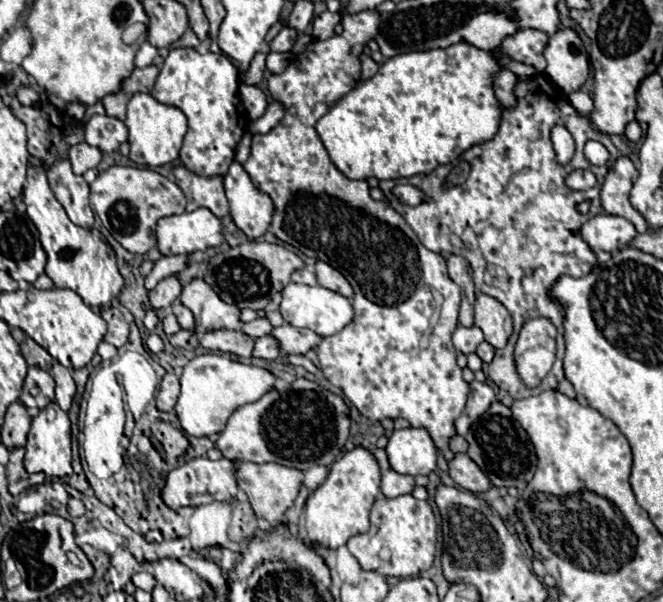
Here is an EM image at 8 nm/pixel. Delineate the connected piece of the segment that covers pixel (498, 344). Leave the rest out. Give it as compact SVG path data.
M476 293L474 309L476 309L474 325L482 329L486 341L494 349L502 349L512 335L512 319L506 307L484 293Z

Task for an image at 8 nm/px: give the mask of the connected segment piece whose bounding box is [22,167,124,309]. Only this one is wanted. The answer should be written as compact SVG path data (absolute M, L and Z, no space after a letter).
M44 167L28 169L28 179L22 195L26 203L26 213L36 225L40 233L40 243L48 255L46 275L54 281L54 287L76 291L92 309L110 307L112 301L118 299L124 291L124 277L118 271L114 249L102 239L96 229L82 229L68 219L64 207L58 203L48 185Z

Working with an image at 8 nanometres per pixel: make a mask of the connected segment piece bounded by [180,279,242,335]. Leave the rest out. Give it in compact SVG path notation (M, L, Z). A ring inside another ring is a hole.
M202 279L184 285L180 301L194 313L196 335L204 335L214 329L240 329L242 325L238 319L238 307L224 303Z

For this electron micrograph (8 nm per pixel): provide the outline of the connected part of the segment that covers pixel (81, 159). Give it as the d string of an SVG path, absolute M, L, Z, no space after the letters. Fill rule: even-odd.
M78 143L72 145L68 151L68 159L72 163L72 169L76 175L84 175L88 169L98 167L98 163L102 161L102 151L88 145L88 143Z

